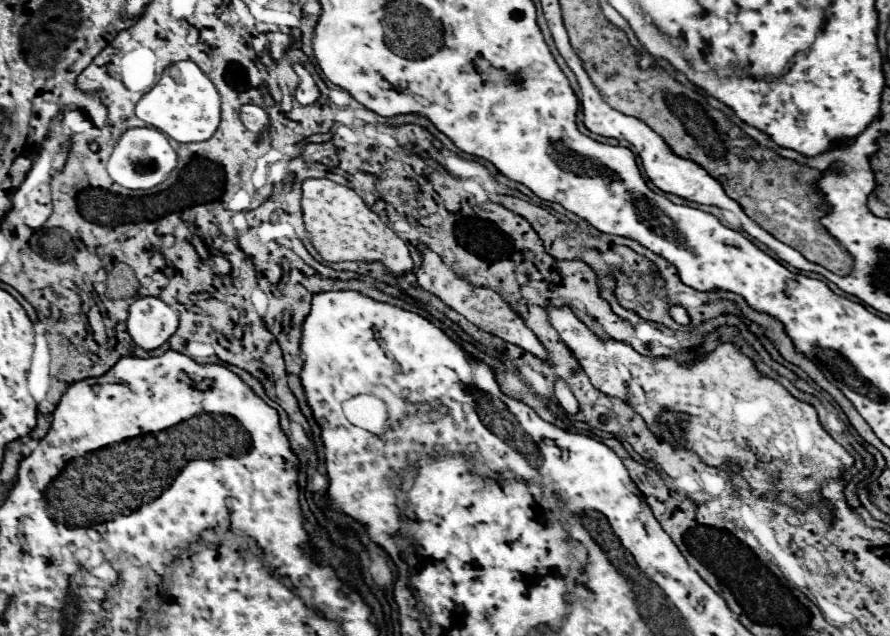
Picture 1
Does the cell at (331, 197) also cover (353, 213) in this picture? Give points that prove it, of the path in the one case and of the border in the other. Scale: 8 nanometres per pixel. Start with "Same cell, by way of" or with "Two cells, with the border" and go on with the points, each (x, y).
Same cell, by way of (344, 196)

